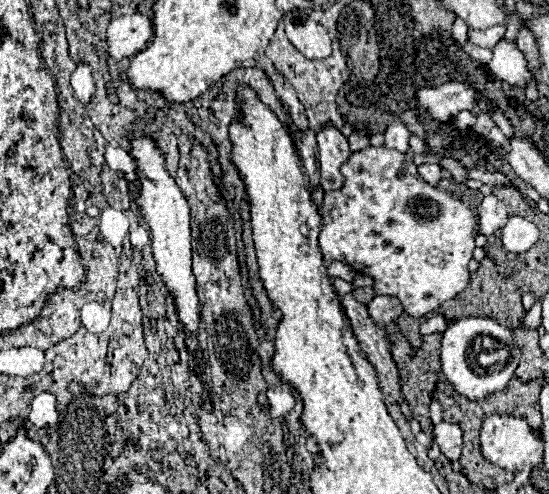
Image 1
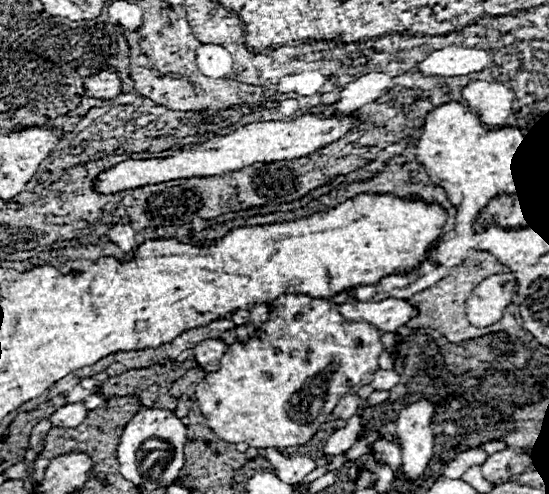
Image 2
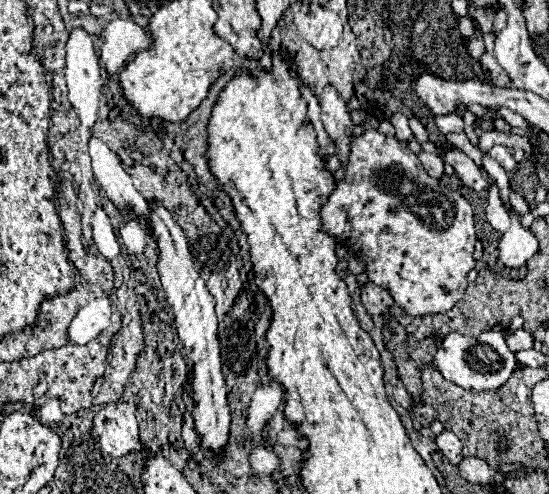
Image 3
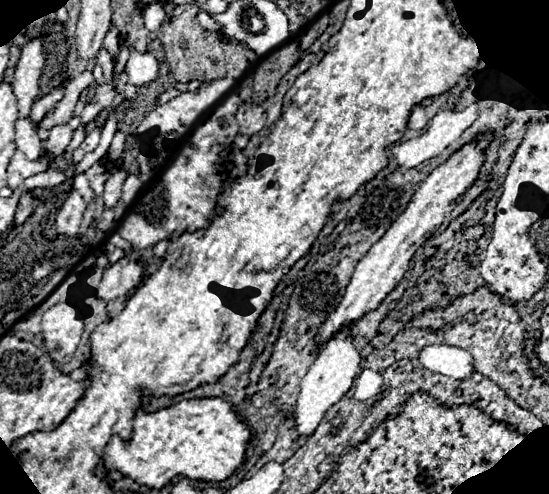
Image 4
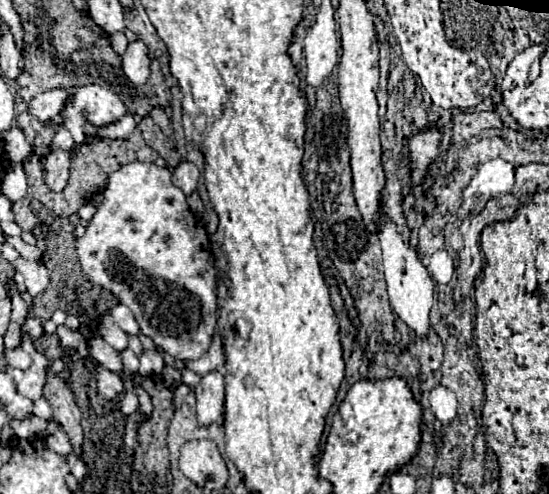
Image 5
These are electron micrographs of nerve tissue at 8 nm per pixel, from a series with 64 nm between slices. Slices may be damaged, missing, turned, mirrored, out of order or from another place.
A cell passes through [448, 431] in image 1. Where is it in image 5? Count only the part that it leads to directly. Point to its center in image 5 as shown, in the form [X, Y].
[105, 9]

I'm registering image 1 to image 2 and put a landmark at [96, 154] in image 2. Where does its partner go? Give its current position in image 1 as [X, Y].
[191, 437]

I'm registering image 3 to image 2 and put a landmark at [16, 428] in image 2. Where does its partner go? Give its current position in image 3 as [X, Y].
[462, 493]

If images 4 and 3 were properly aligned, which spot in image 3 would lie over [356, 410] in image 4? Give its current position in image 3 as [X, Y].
[85, 219]

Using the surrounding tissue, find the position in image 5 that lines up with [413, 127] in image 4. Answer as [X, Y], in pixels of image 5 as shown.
[296, 63]

